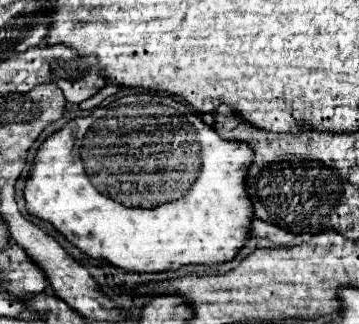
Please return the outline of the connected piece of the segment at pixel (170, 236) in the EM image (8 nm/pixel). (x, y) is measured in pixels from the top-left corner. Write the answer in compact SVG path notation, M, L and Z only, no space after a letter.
M192 115L192 125L198 131L198 139L202 145L202 169L198 173L196 183L192 189L174 203L164 203L156 209L138 209L138 207L124 207L118 201L112 201L96 191L90 183L82 159L80 147L84 133L90 129L92 119L74 119L64 129L50 135L36 153L32 175L26 181L24 197L26 207L32 215L48 221L60 231L72 245L94 259L106 259L116 267L126 271L138 273L162 273L162 271L176 271L182 265L220 265L228 263L236 257L236 253L246 245L250 237L250 221L254 219L254 211L250 209L250 195L246 193L246 177L248 167L254 161L254 151L242 141L228 141L222 139L210 125L206 125L200 117Z

